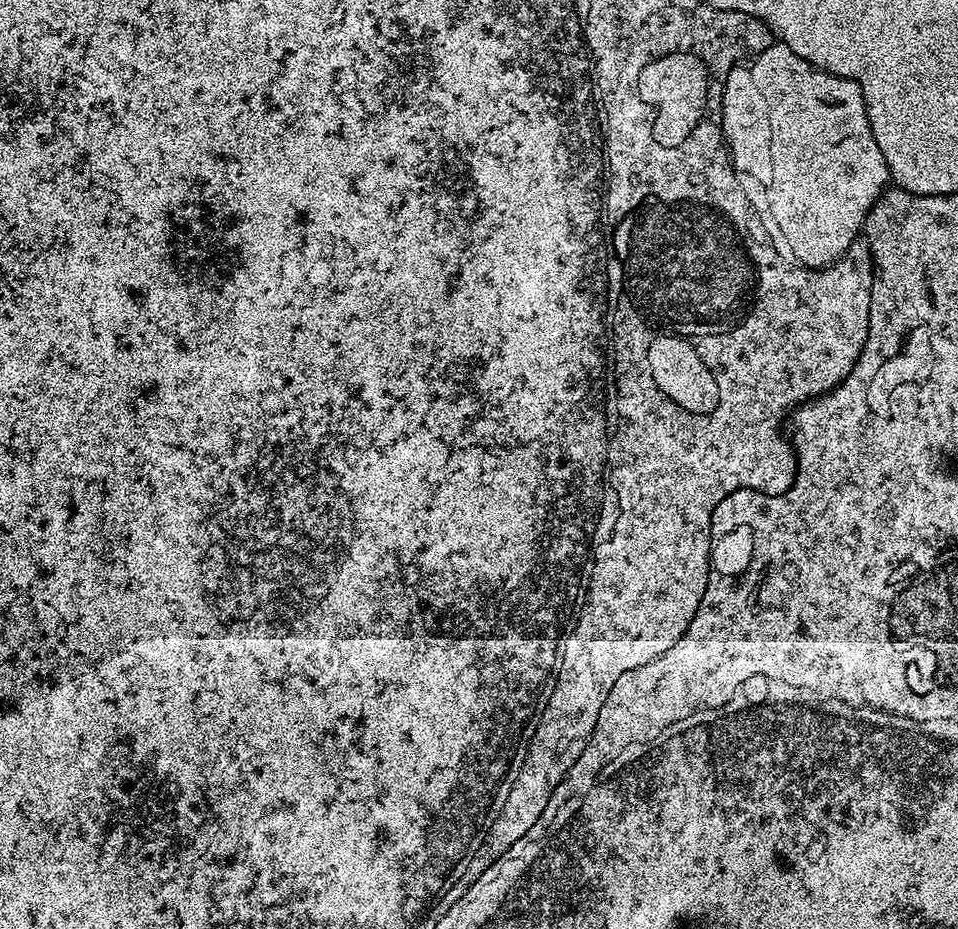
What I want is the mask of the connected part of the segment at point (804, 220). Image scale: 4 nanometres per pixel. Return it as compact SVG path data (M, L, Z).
M773 42L766 50L755 53L747 62L741 62L730 70L724 83L724 105L720 113L724 115L724 139L727 151L732 151L732 160L736 163L738 171L753 176L764 187L764 200L768 203L768 212L772 215L773 222L780 227L780 232L784 235L789 250L792 251L791 259L805 268L823 270L846 255L849 246L861 235L864 219L867 218L874 202L890 184L886 158L882 158L882 150L878 150L878 142L874 142L874 134L870 130L870 118L866 114L860 87L853 80L815 68L810 62L798 58L794 50L779 42Z

